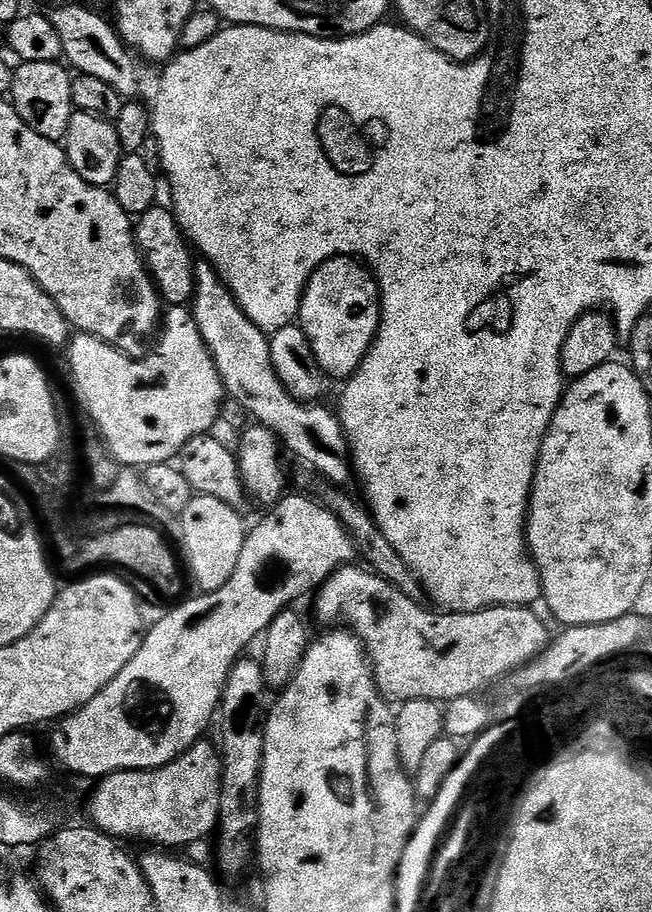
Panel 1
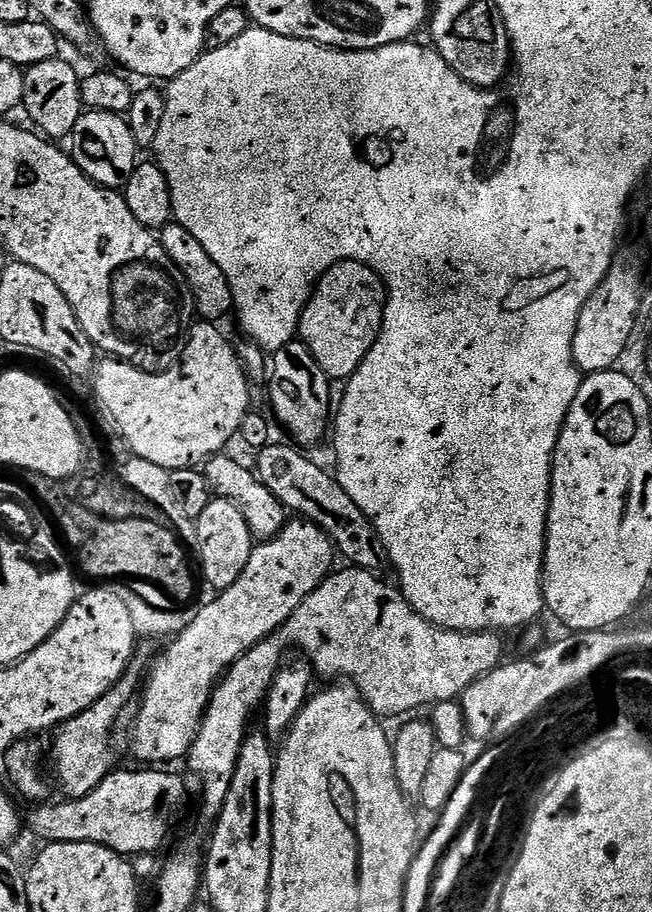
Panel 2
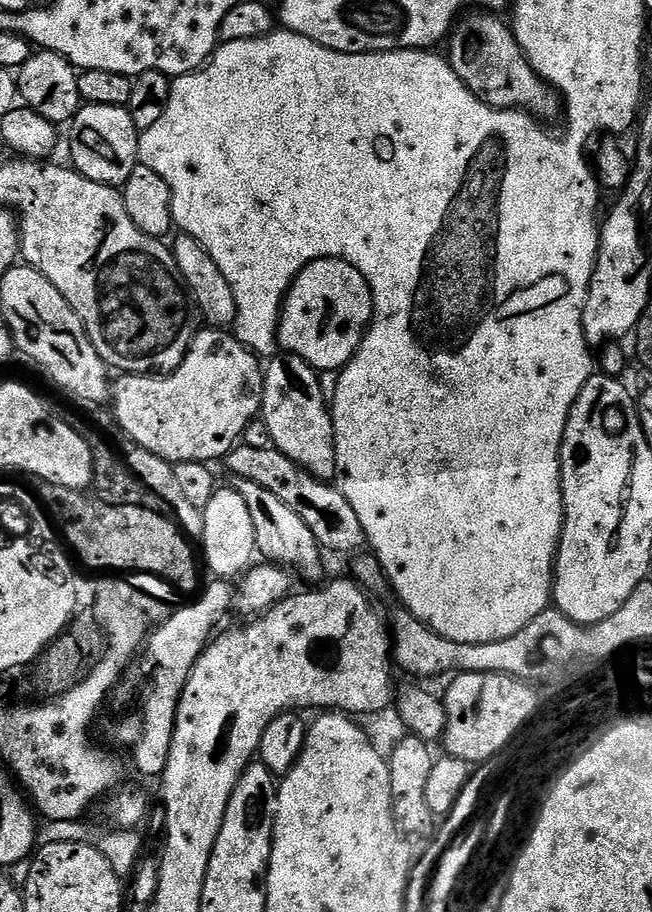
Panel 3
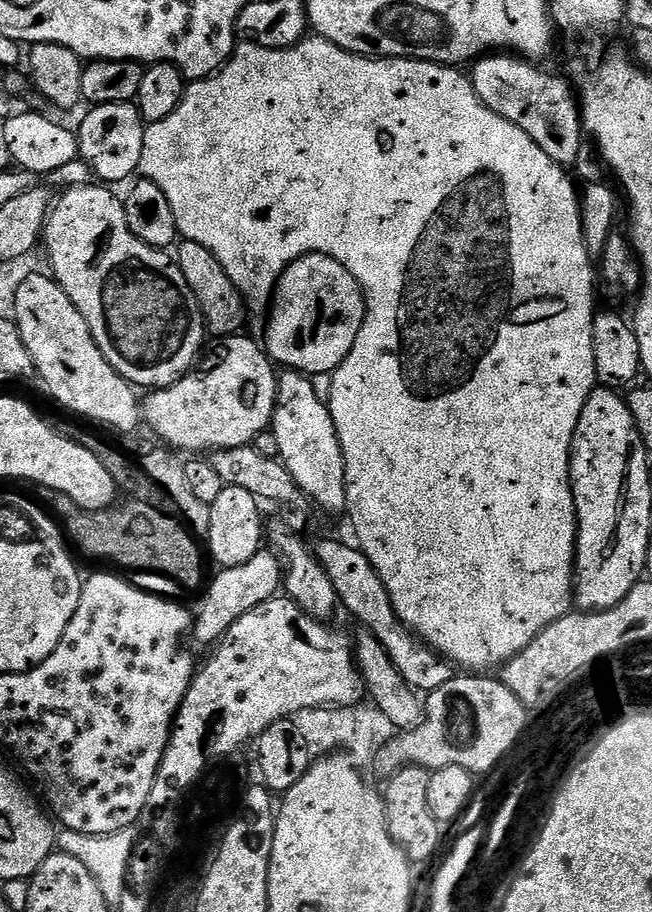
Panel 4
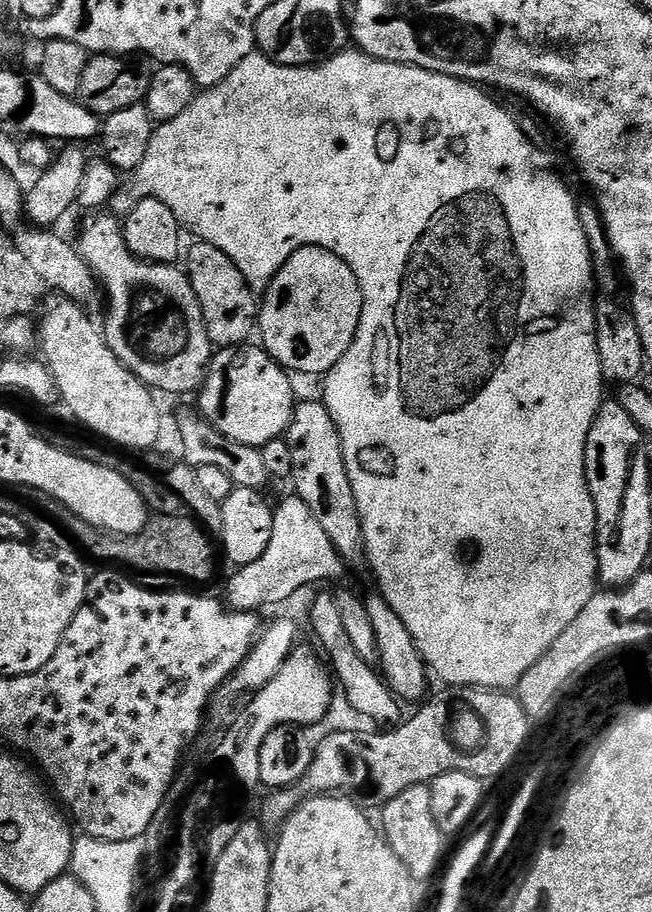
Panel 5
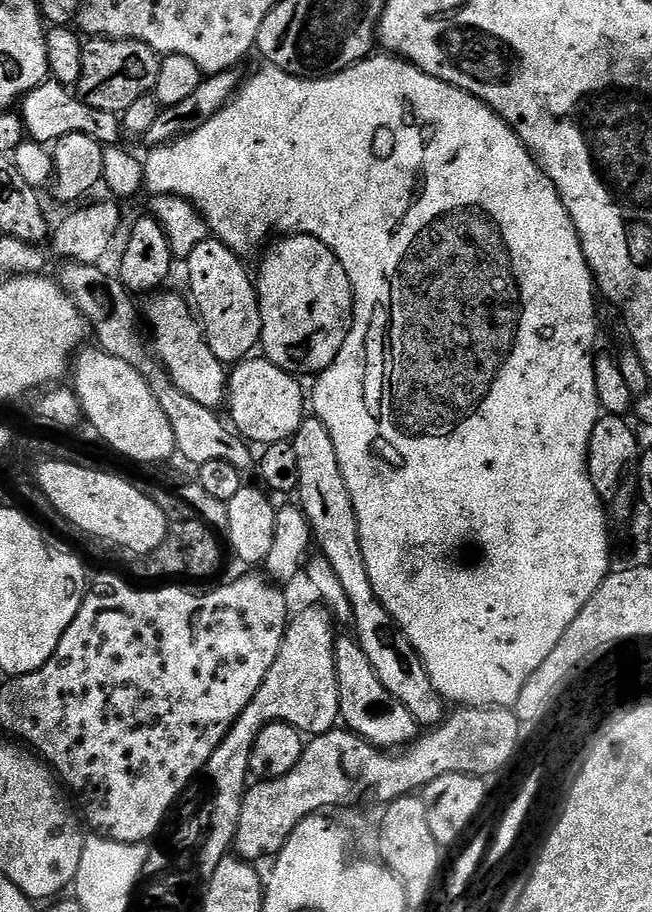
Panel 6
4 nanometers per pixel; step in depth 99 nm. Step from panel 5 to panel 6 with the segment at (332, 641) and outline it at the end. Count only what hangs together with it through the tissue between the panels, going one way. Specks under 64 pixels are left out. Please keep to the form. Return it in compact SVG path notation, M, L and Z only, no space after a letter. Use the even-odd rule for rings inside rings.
M341 635L334 646L334 670L338 684L338 698L340 699L340 720L346 725L347 731L355 732L373 748L381 750L399 750L407 748L418 735L418 725L414 715L410 714L406 706L394 698L382 682L378 682L378 674L374 674L374 666L366 659L366 654L360 648L360 643L351 635Z

